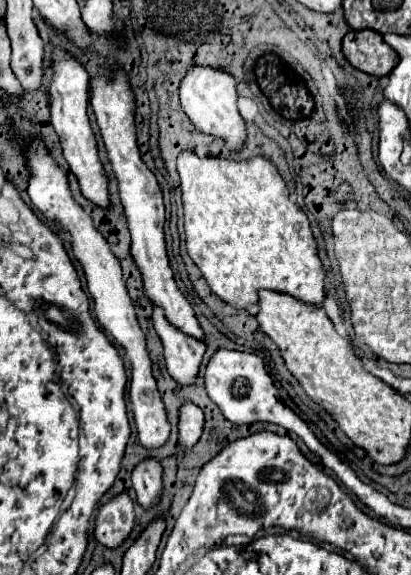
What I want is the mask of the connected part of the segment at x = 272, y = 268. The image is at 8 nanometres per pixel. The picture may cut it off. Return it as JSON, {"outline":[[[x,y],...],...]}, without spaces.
{"outline":[[[183,152],[177,160],[181,176],[187,252],[203,272],[209,288],[227,304],[245,310],[259,300],[259,290],[291,294],[303,304],[321,306],[325,300],[325,268],[317,254],[317,242],[307,214],[289,200],[289,190],[277,168],[263,156],[231,162],[223,158],[201,160],[195,152]]]}

